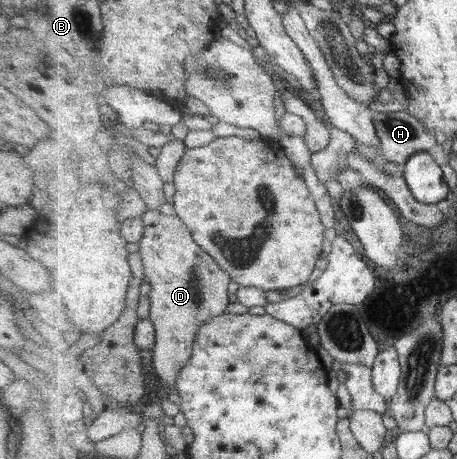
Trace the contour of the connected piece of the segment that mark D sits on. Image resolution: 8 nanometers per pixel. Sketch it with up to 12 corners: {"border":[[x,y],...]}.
{"border":[[175,213],[141,216],[167,398],[232,277]]}

